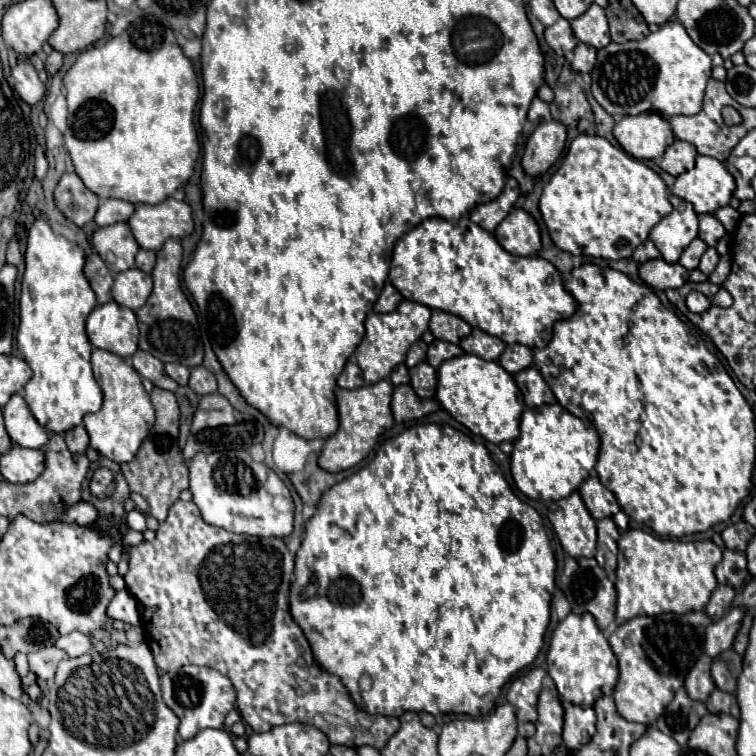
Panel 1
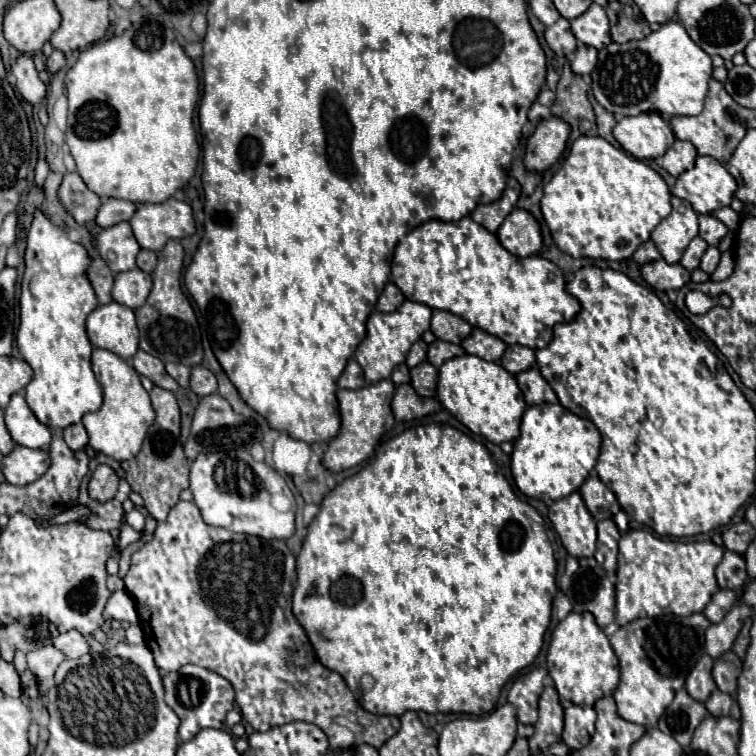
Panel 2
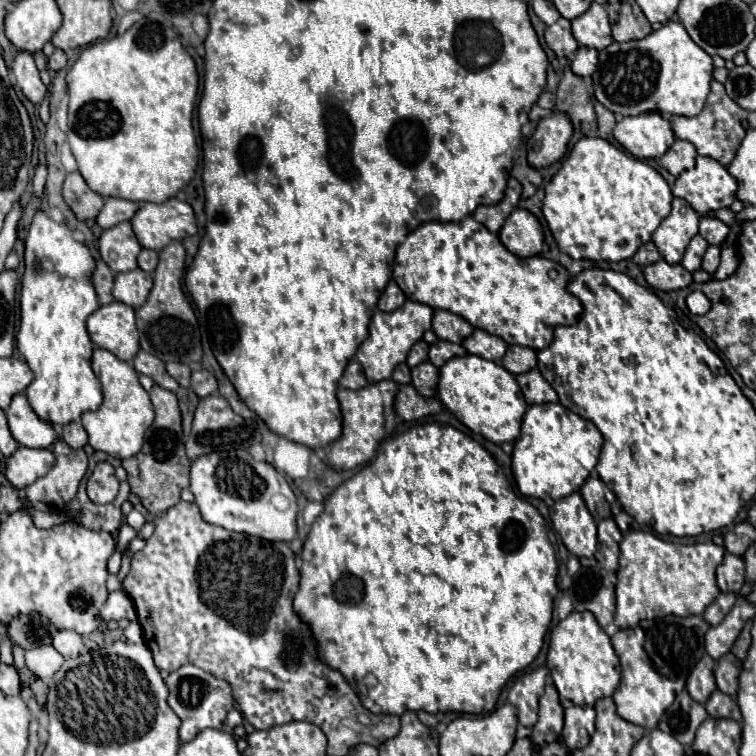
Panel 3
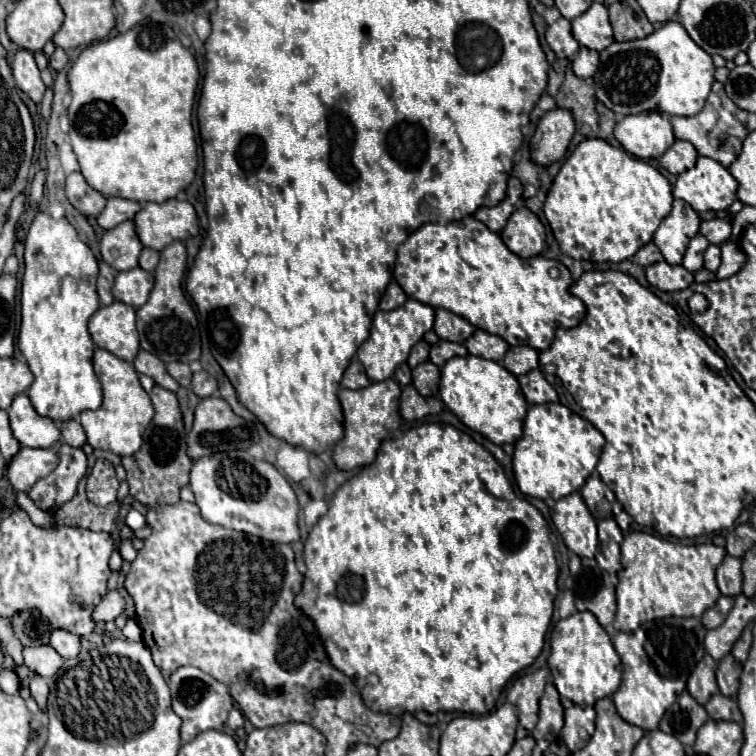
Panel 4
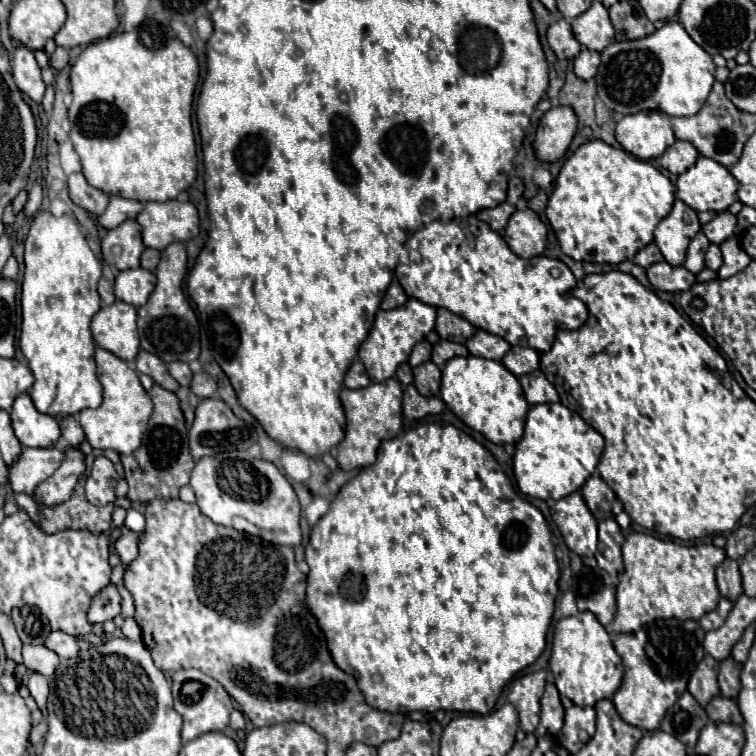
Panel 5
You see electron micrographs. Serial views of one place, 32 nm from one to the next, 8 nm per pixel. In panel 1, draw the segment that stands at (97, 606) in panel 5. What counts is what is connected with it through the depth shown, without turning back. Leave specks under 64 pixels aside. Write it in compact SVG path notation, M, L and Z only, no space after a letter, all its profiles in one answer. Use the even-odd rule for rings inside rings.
M128 590L116 592L116 596L112 598L112 602L108 606L108 616L112 620L122 620L126 624L140 626L140 608Z

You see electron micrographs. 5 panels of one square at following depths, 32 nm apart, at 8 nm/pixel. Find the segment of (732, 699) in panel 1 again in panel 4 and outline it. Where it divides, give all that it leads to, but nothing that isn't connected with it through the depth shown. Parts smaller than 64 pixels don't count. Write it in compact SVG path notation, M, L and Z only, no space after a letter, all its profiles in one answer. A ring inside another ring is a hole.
M716 692L716 696L712 696L712 700L708 700L708 704L704 708L712 720L742 722L742 714L738 710L738 704L720 692Z

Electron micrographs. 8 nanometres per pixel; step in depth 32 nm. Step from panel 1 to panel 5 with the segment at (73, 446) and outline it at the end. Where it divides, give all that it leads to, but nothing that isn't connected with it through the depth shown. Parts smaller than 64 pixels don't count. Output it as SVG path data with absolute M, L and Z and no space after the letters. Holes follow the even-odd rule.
M68 416L68 418L60 418L58 422L60 422L60 430L62 430L62 436L64 436L64 440L66 440L70 446L78 448L78 446L80 446L80 444L86 440L86 436L84 436L84 430L82 430L80 422L78 422L74 416Z

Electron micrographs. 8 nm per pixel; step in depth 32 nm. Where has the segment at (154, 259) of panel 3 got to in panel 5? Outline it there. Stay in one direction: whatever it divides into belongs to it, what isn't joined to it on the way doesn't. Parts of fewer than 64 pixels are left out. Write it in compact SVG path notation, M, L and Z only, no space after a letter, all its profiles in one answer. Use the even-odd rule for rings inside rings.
M146 248L146 250L142 252L140 266L142 266L144 270L150 270L150 272L152 272L152 270L156 268L158 260L160 260L160 252L158 252L158 250L154 250L154 248Z

